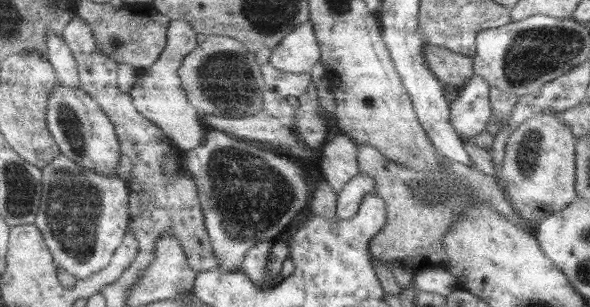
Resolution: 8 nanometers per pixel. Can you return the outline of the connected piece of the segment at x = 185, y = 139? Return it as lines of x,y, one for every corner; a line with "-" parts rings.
181,19
170,20
167,27
166,45
157,61
148,68
140,69
137,83
133,84
129,95
132,97
133,105
139,113
143,114
149,121
160,127
165,135
171,139
175,147
189,151
203,141
203,122
200,113
193,107
187,98
187,92
183,88
183,82
179,78
177,69
181,67
184,57
197,47
197,33

